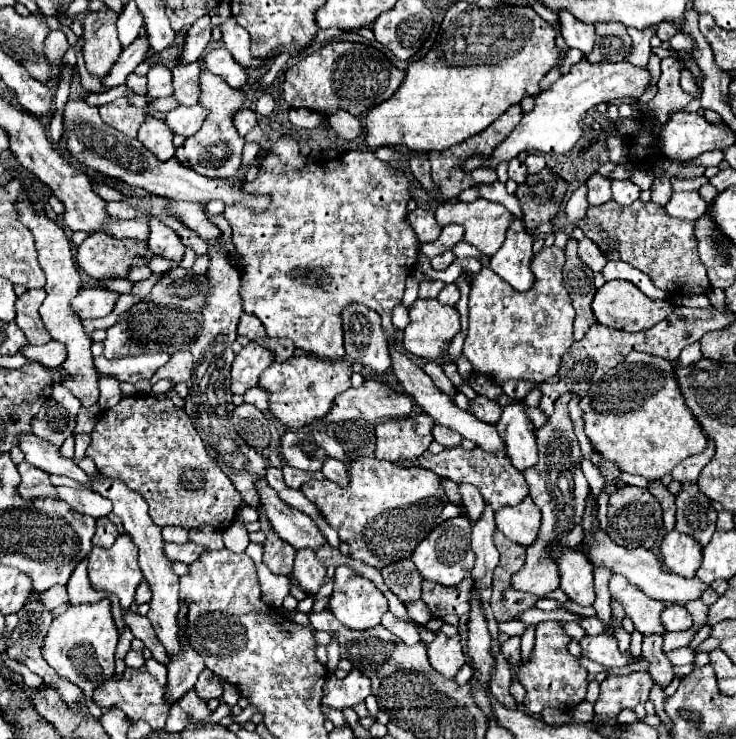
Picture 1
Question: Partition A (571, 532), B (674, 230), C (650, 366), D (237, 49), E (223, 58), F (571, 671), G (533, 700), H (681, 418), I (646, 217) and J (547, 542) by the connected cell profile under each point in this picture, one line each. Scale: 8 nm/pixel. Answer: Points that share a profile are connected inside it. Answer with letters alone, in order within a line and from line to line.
A J
B I
C H
D
E
F G

